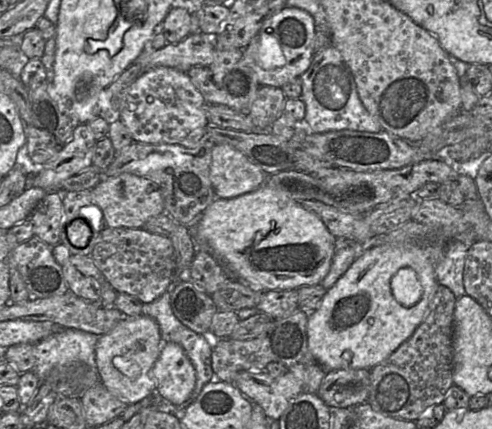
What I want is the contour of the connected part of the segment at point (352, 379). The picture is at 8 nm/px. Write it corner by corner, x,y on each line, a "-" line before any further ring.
338,369
326,373
317,396
330,408
347,408
367,402
369,393
370,370

